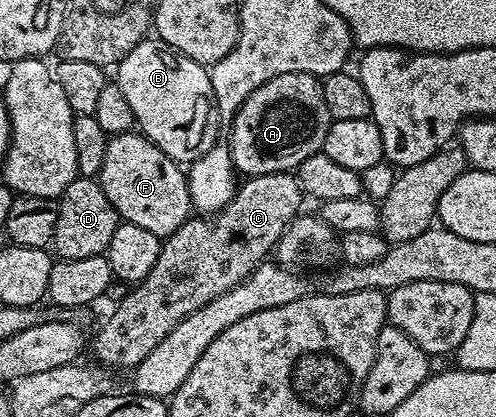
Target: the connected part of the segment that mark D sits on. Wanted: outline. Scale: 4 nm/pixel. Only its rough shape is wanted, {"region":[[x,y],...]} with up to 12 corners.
{"region":[[99,179],[58,197],[61,260],[105,255],[121,223]]}

